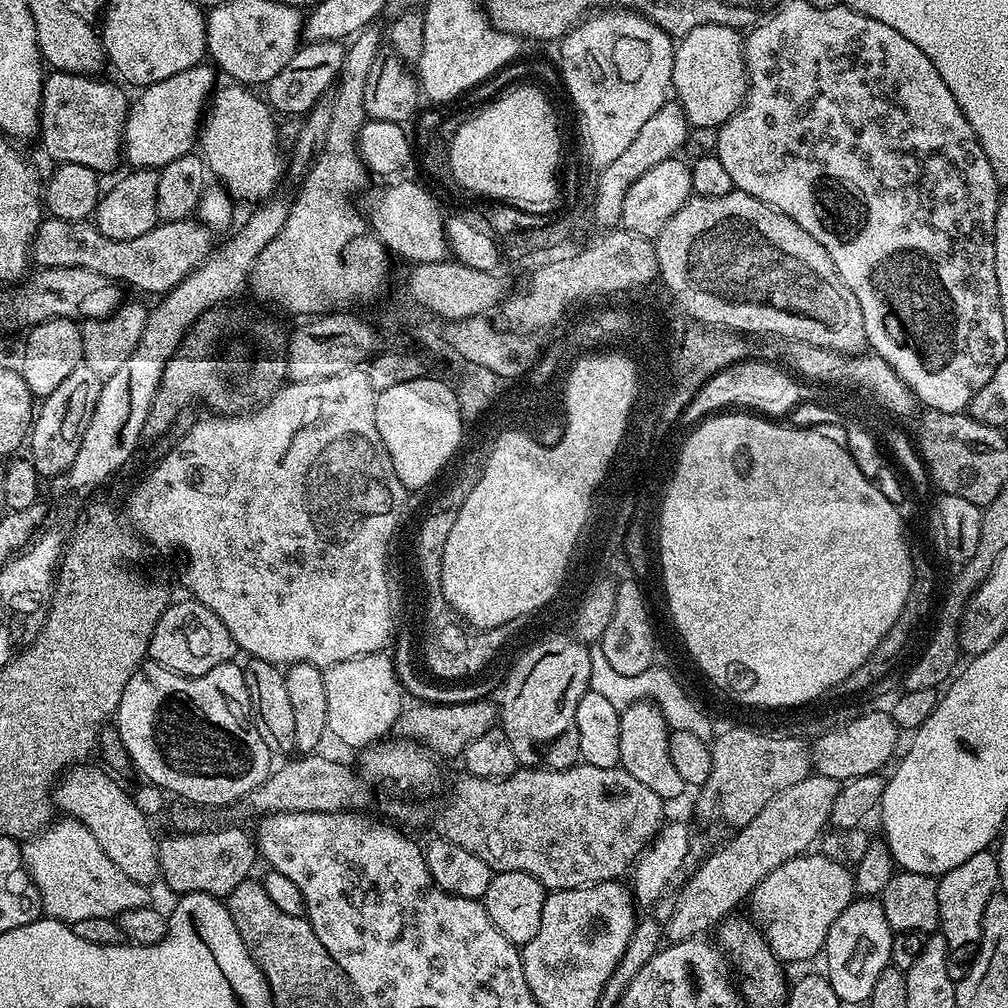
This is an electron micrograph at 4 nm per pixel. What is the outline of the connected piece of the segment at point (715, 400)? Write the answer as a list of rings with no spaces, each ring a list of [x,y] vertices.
[[[749,358],[732,364],[714,374],[685,408],[683,423],[695,426],[701,420],[721,410],[747,410],[752,414],[763,414],[768,418],[784,418],[802,400],[801,381],[779,363],[767,364],[764,360]]]

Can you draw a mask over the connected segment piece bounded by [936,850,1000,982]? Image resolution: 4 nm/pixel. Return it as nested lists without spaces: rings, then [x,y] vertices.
[[[992,850],[974,854],[974,858],[966,858],[962,866],[954,866],[954,870],[939,877],[936,886],[940,911],[939,931],[946,938],[951,953],[948,957],[948,973],[952,980],[958,982],[968,973],[969,957],[960,955],[968,951],[971,953],[979,945],[986,902],[990,902],[990,898],[998,891],[999,883],[1000,862],[997,853]]]

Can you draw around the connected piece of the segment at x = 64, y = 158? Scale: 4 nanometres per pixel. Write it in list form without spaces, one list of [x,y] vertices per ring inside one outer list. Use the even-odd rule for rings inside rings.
[[[55,70],[47,73],[40,103],[38,144],[44,147],[52,162],[90,166],[97,174],[105,174],[116,163],[121,163],[130,96],[119,83],[100,79],[104,78]]]

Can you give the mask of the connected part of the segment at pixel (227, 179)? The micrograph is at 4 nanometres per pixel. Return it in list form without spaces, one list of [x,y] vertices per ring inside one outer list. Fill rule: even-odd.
[[[235,82],[227,86],[217,87],[207,105],[198,133],[198,148],[209,173],[221,180],[217,181],[233,201],[249,200],[249,205],[256,206],[277,195],[276,187],[284,172],[286,176],[286,160],[284,164],[276,145],[273,109],[261,97],[260,101],[251,87]]]

